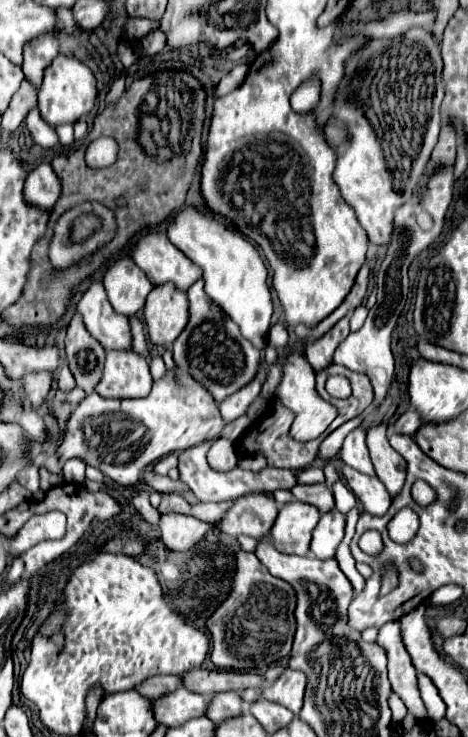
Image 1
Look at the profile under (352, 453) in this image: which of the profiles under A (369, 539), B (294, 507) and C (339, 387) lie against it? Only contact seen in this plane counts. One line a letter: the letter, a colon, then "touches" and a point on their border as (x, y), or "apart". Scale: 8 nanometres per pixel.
A: apart
B: apart
C: apart

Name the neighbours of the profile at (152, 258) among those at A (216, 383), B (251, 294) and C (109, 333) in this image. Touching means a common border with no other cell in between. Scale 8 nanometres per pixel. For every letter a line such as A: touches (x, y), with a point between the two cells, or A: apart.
A: touches (193, 284)
B: touches (185, 254)
C: apart

